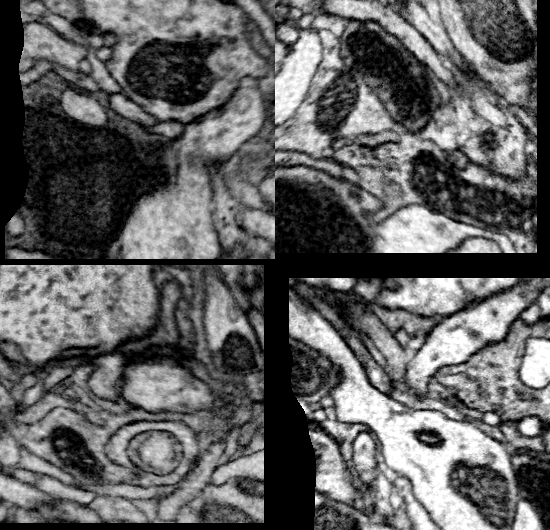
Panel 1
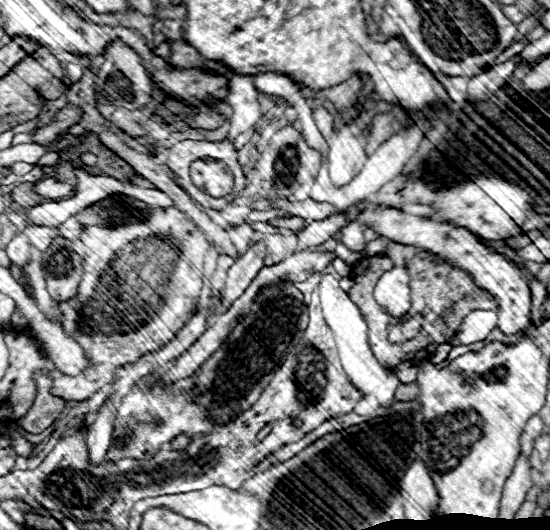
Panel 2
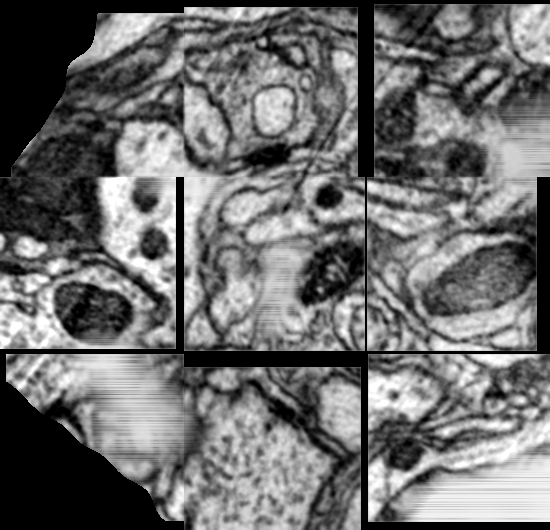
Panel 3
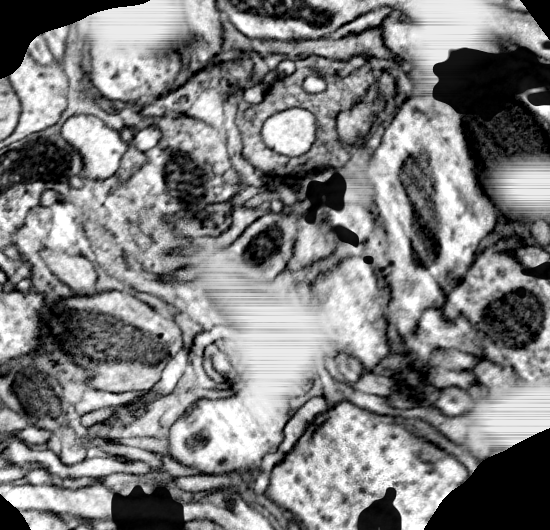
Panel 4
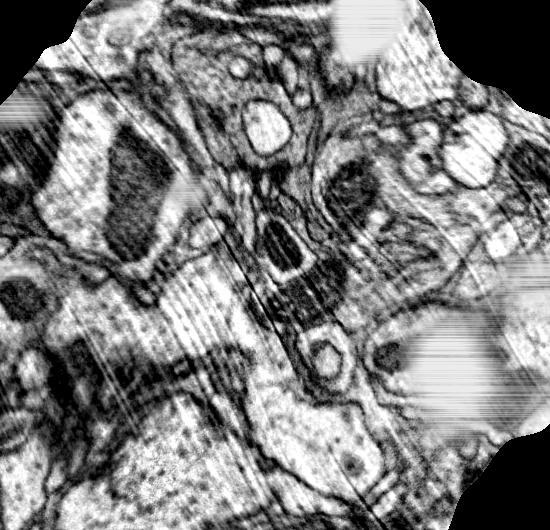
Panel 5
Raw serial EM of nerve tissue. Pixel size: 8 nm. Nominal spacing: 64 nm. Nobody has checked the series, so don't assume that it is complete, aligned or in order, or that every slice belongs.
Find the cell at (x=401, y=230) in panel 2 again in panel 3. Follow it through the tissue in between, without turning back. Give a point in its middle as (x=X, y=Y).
(x=204, y=128)

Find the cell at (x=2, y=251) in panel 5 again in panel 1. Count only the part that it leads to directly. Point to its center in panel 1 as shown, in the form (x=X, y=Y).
(x=119, y=103)

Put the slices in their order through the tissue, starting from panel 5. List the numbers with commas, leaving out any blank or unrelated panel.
5, 4, 3, 1, 2

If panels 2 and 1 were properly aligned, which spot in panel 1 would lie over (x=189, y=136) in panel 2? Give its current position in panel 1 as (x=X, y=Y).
(x=174, y=411)

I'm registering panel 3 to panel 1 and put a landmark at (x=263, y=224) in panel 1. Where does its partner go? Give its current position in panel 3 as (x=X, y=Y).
(x=258, y=208)

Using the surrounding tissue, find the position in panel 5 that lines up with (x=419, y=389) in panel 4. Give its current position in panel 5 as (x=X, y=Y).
(x=115, y=378)

